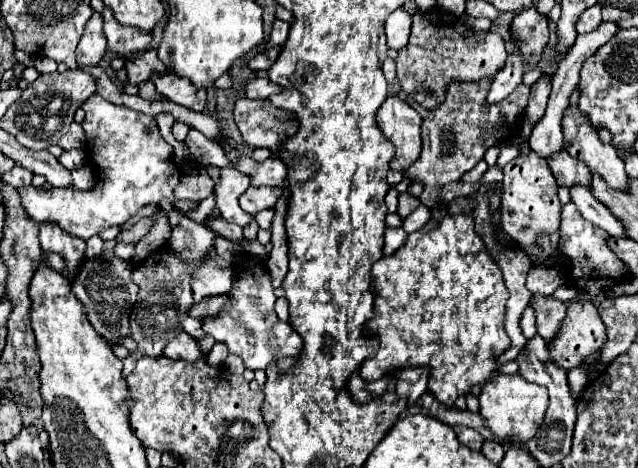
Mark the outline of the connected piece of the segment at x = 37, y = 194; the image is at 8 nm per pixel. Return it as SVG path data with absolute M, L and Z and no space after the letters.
M96 93L84 101L82 109L86 111L86 119L82 123L86 133L86 153L96 167L98 181L88 191L44 187L36 189L32 185L20 189L18 193L22 207L36 225L58 225L66 233L86 241L92 235L98 235L102 229L126 223L146 205L160 205L162 199L168 199L172 209L182 215L198 207L196 201L182 199L180 203L174 197L174 189L180 185L182 171L174 159L172 145L162 139L154 117L132 111L124 105L114 105Z

